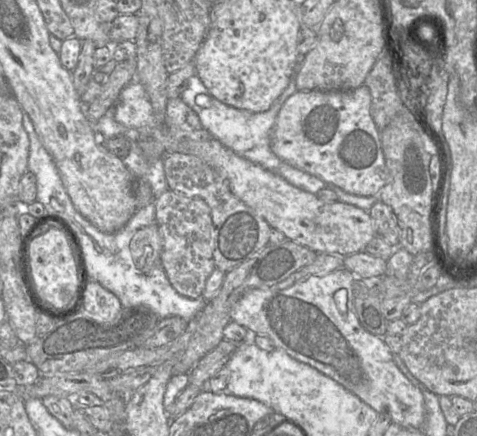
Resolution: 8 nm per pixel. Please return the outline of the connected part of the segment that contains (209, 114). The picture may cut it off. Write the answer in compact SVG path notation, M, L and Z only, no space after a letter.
M298 54L288 86L265 112L253 113L239 110L221 103L210 94L196 74L190 78L188 87L183 91L180 98L197 114L202 127L211 135L211 137L218 140L223 146L230 149L237 155L282 177L288 183L297 188L313 194L317 194L319 190L327 188L333 190L337 194L339 201L352 204L358 208L369 211L377 202L378 195L361 197L349 194L340 187L326 182L317 176L300 170L281 160L271 149L271 137L277 115L285 101L297 91L296 77L304 63L304 59L305 54Z

